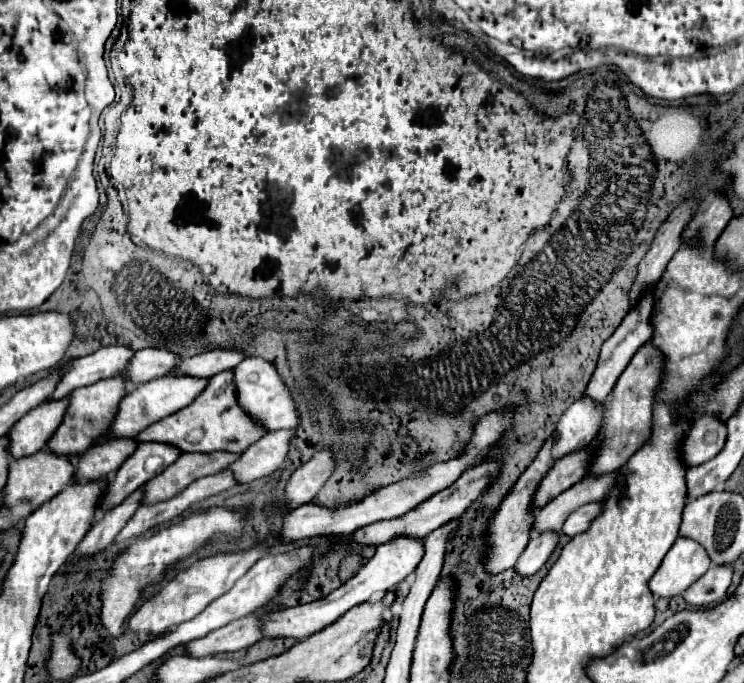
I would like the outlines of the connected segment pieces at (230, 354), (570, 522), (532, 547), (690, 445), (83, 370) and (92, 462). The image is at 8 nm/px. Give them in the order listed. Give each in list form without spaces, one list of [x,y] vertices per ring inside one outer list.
[[[216,348],[202,352],[198,356],[186,358],[180,362],[178,372],[186,376],[200,376],[200,378],[212,378],[216,372],[236,368],[246,358],[242,350],[232,350],[232,348]]]
[[[590,502],[590,504],[584,504],[580,506],[576,512],[572,512],[572,516],[568,516],[568,520],[564,522],[562,526],[562,534],[568,534],[568,536],[576,536],[576,534],[582,534],[588,530],[588,526],[594,522],[594,518],[600,516],[604,504],[602,502]]]
[[[540,532],[536,536],[532,536],[532,540],[528,542],[526,550],[522,552],[520,560],[516,562],[516,572],[522,576],[530,576],[534,572],[538,572],[544,562],[550,558],[552,550],[558,546],[560,540],[560,532]]]
[[[700,416],[684,432],[680,444],[680,458],[686,466],[698,466],[714,458],[726,442],[726,424],[718,422],[714,416]]]
[[[104,346],[94,354],[76,358],[70,372],[66,372],[60,384],[56,386],[52,400],[68,396],[72,390],[80,386],[90,386],[98,380],[106,380],[122,374],[124,368],[128,368],[128,364],[132,362],[132,358],[134,358],[134,350],[130,346]]]
[[[108,438],[96,446],[90,446],[76,464],[76,480],[102,480],[112,476],[136,450],[136,446],[136,438]]]

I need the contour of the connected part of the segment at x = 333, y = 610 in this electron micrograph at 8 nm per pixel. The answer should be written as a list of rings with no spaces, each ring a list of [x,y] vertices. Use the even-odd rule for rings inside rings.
[[[394,536],[388,542],[380,544],[376,548],[376,554],[360,568],[360,572],[348,580],[348,584],[340,586],[338,590],[330,592],[328,596],[310,602],[310,604],[300,604],[294,608],[282,608],[282,610],[274,610],[274,612],[264,612],[262,616],[244,616],[240,620],[234,620],[232,624],[226,624],[220,630],[210,632],[208,636],[200,638],[200,640],[192,640],[186,644],[188,654],[194,658],[202,658],[202,656],[212,656],[212,654],[220,654],[220,652],[236,652],[242,648],[248,648],[264,638],[296,638],[296,640],[304,640],[320,630],[324,630],[326,626],[330,626],[332,622],[336,622],[340,616],[344,616],[352,606],[368,602],[368,598],[374,592],[388,592],[394,590],[396,584],[400,584],[402,580],[406,580],[416,566],[420,564],[424,556],[424,540],[422,538],[412,538],[412,536]]]

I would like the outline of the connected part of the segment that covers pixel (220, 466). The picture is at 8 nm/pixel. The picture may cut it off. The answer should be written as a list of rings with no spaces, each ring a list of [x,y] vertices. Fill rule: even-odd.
[[[186,452],[162,474],[146,484],[146,502],[160,502],[166,496],[174,496],[180,488],[186,488],[198,476],[222,472],[240,458],[236,452]]]

